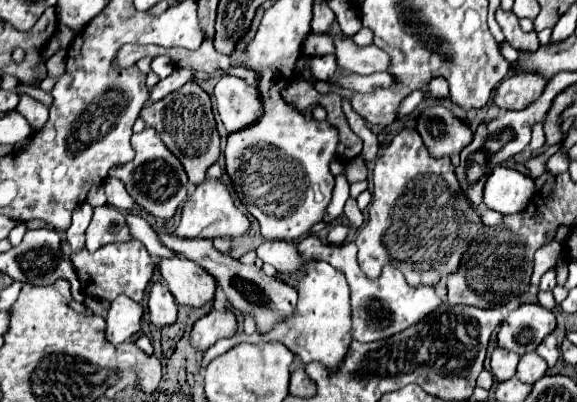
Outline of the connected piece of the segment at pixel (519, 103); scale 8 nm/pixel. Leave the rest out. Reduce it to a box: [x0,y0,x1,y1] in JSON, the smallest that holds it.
[494,74,548,110]

